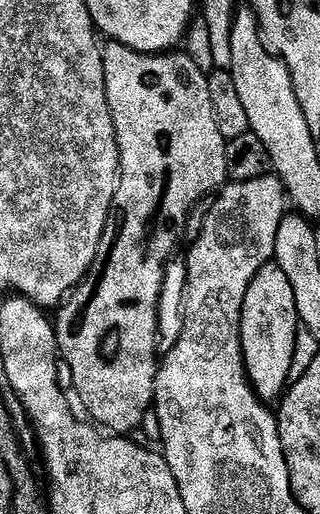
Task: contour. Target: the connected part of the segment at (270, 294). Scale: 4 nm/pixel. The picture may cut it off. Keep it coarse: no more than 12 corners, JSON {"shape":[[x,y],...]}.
{"shape":[[266,263],[245,293],[243,368],[264,401],[286,392],[301,329],[293,285]]}

